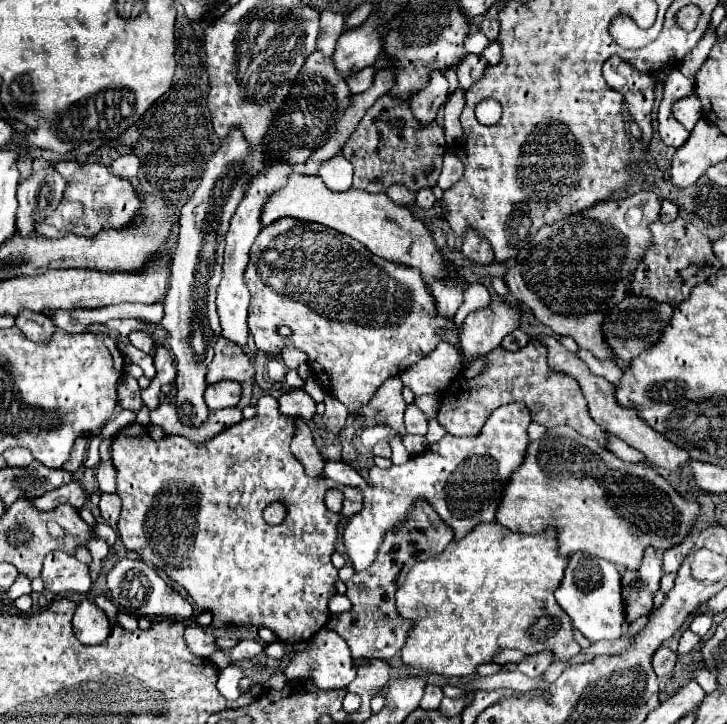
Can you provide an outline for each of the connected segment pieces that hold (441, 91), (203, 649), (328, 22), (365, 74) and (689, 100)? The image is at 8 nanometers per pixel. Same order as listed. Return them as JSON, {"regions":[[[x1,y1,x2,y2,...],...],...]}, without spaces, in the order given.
{"regions":[[[433,70,427,86,411,96,411,108,417,120,421,120,421,124,433,122,439,106,445,104,447,94,449,94,447,78,443,76,441,70]],[[191,624,191,626,187,626,185,628,185,644,187,644,187,648,195,654,195,656,201,656,201,658,205,658,205,656,209,656,211,652,215,652,215,638,213,638,213,634,211,632,203,632,197,624]],[[323,10,321,12,321,30,317,38,317,50,321,50,325,56,333,56,337,38,345,30,345,16,339,12]],[[366,67,359,73,349,77,347,84,352,95,362,93,371,87,373,83,374,68]],[[695,94,677,100,673,104,673,116,685,126,685,130,693,130,695,122,701,118,701,100]]]}

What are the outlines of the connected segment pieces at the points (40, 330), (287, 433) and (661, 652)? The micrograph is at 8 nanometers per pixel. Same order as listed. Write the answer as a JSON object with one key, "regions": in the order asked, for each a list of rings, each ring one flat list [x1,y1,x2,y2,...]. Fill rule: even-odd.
{"regions":[[[21,310,15,318,15,326,35,344,49,342,55,332,55,322,47,314,33,310]],[[261,396,257,400,257,404,255,404,255,410,257,410,257,416,253,416,249,420,241,420,239,424,235,424,231,428,225,428,225,432,217,434,213,440,209,440,209,444,203,444,203,446,195,446,189,440,179,438,179,436,165,436,161,442,153,442,149,438,147,430,141,424,129,424,127,428,123,428,113,438,113,444,111,444,111,460,113,460,113,466,117,468,117,494,123,500,123,508,121,508,121,518,119,518,117,530,119,530,119,536,121,536,121,540,123,540,123,544,125,544,127,550,137,552,143,562,153,564,155,568,163,570,171,580,175,580,181,588,185,588,189,592,189,596,195,600,195,604,199,606,199,610,209,612,213,616,213,622,211,622,213,630,229,630,229,628,235,628,235,626,269,628,285,644,307,642,311,636,315,636,327,624,327,620,331,616,327,604,329,604,329,598,335,596,335,592,337,592,335,590,335,582,339,580,337,578,337,568,331,564,331,554,335,552,335,546,337,546,337,534,339,534,337,528,339,528,341,520,351,518,353,514,357,514,361,510,363,496,361,496,361,492,357,488,335,484,333,480,323,478,323,476,309,478,305,474,303,464,289,450,291,438,295,434,295,420,287,418,287,416,281,416,275,398],[179,484,183,484,187,488,183,494,179,494],[329,488,337,488,337,490,343,492,345,498,343,498,341,512,331,512,325,506,323,498,325,498,325,492],[271,502,281,502,287,508,285,520,281,524,277,524,277,526,269,526,263,520,263,508,267,508]],[[667,646,657,648,655,654,653,654,653,660,651,660,655,674,657,676,669,676,673,666,675,666,675,660,677,660,677,654,671,652]]]}

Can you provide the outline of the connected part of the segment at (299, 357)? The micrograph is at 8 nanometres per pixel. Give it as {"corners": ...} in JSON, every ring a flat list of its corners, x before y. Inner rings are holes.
{"corners":[[283,348,281,360,283,360,283,364,291,370,291,364,293,364,293,366,299,366,299,364,303,364,303,362,307,360,307,356,301,354,297,348]]}

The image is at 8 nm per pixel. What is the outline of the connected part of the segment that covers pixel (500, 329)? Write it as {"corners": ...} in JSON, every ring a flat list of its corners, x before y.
{"corners":[[497,296,491,300,487,310,471,312,465,318,459,330,459,356,463,360,489,354,501,344,503,336,517,328,519,314,511,306,503,304,503,300,505,298]]}

